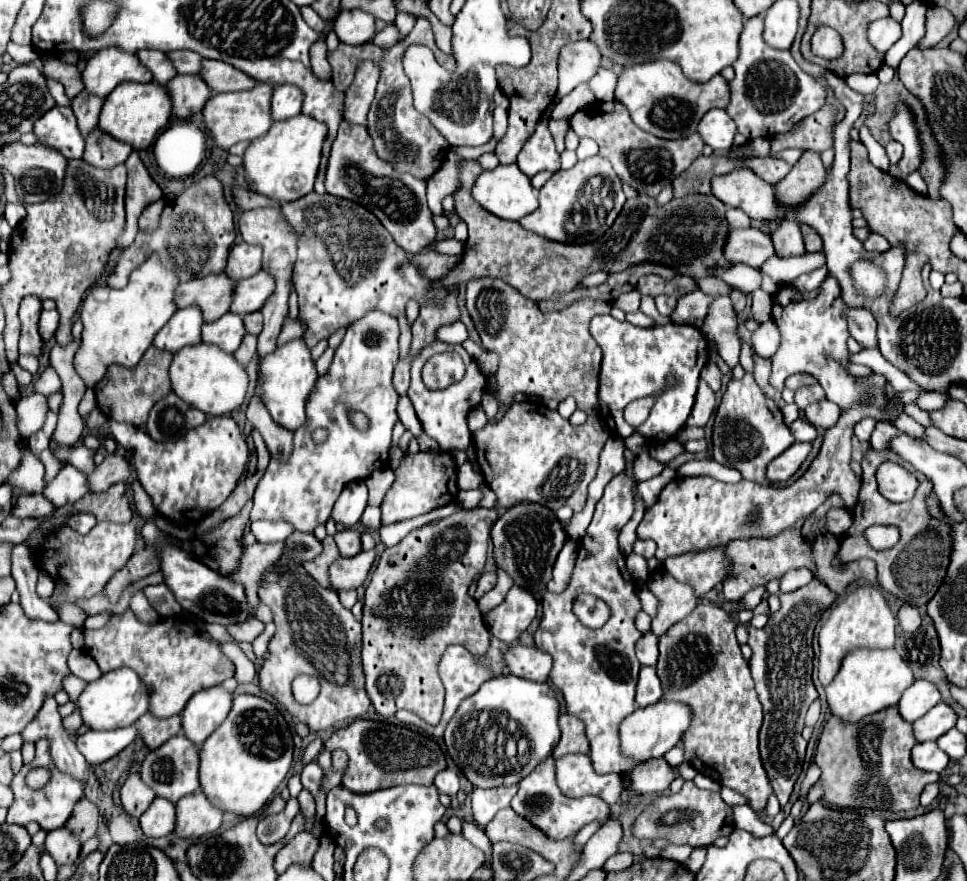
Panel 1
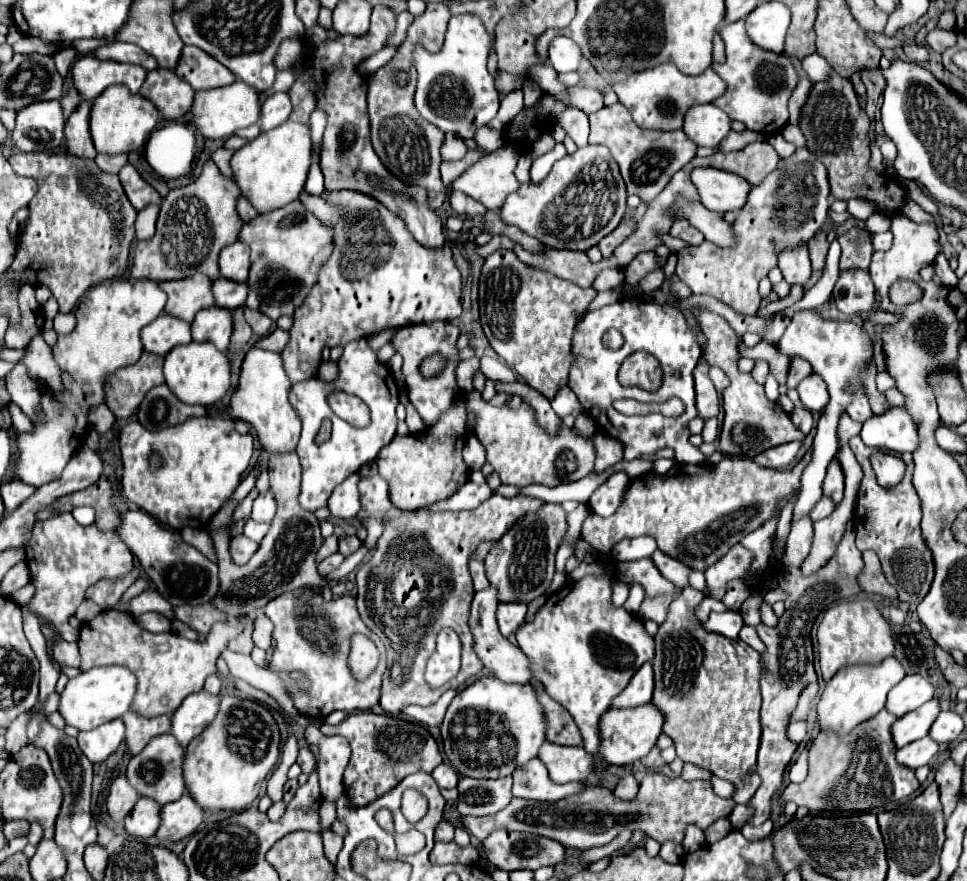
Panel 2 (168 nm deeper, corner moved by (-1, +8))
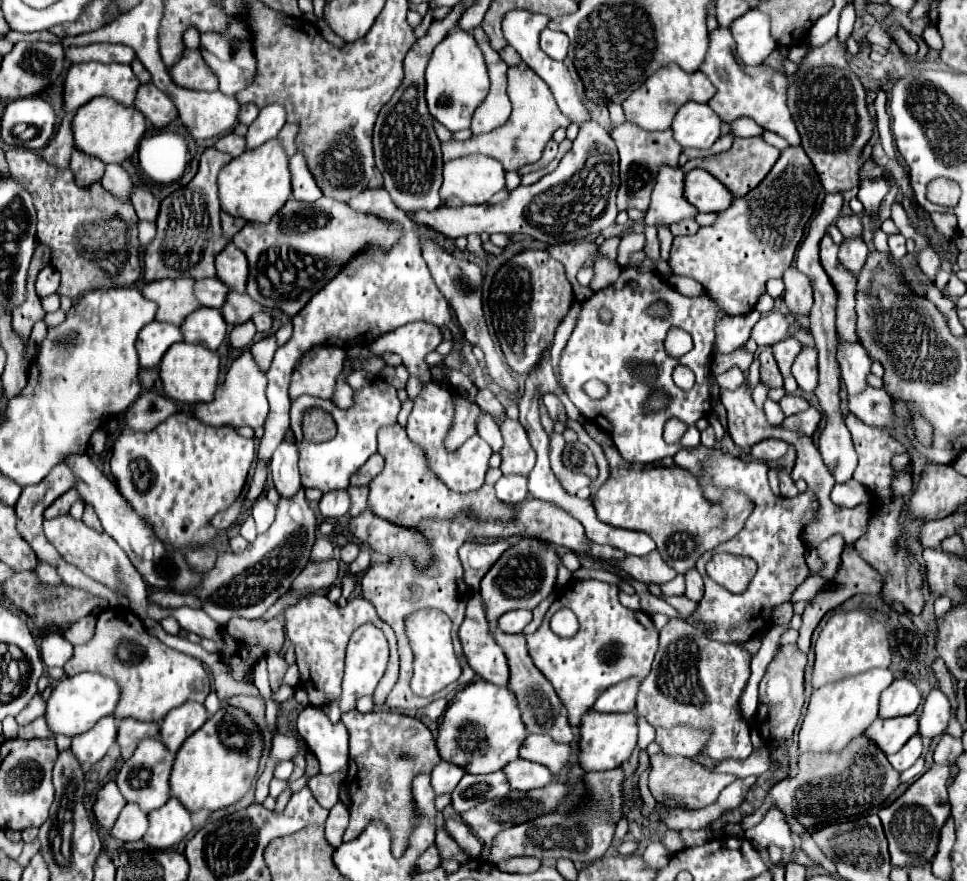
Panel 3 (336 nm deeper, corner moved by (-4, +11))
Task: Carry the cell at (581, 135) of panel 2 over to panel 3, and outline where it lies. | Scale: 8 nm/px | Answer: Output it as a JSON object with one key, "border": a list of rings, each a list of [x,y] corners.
{"border":[[[512,9],[512,11],[506,13],[504,19],[502,19],[502,33],[504,33],[508,45],[518,51],[518,55],[522,57],[522,61],[524,61],[538,77],[542,77],[542,79],[548,83],[548,87],[550,87],[550,91],[552,91],[552,95],[554,95],[554,99],[556,99],[560,111],[562,111],[564,115],[568,115],[568,117],[572,119],[572,123],[580,125],[580,123],[584,123],[584,121],[590,119],[590,113],[588,113],[586,107],[584,107],[584,97],[578,93],[578,89],[576,89],[576,85],[574,85],[574,81],[572,81],[568,69],[564,67],[564,63],[550,59],[550,57],[538,47],[538,35],[540,35],[540,31],[542,31],[548,23],[550,23],[550,17],[546,17],[546,15],[542,15],[542,13],[534,13],[534,11],[526,11],[526,9]]]}

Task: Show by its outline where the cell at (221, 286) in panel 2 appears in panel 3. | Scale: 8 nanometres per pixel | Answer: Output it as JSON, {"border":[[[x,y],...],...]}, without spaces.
{"border":[[[212,277],[212,279],[196,281],[194,295],[198,295],[198,301],[202,301],[202,307],[216,307],[216,309],[220,309],[228,291],[230,289],[224,283],[220,283],[216,277]]]}

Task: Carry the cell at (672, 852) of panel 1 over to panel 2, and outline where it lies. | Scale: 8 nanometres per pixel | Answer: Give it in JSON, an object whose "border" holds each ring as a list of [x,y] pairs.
{"border":[[[663,842],[659,856],[661,856],[663,860],[667,860],[669,864],[677,864],[677,862],[681,862],[681,858],[683,858],[683,848],[681,848],[681,844],[677,844],[677,842]]]}

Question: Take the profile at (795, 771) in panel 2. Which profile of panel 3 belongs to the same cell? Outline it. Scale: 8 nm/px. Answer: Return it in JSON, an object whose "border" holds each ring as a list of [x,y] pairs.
{"border":[[[870,669],[866,673],[816,689],[810,697],[806,717],[798,733],[800,754],[806,751],[816,751],[816,753],[842,751],[854,737],[862,735],[864,729],[878,717],[878,697],[892,681],[894,677],[890,669]]]}

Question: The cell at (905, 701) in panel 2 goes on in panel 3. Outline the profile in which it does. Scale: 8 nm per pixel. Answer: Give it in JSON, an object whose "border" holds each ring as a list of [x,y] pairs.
{"border":[[[896,679],[880,697],[878,717],[902,717],[912,715],[922,701],[918,685],[912,679]]]}

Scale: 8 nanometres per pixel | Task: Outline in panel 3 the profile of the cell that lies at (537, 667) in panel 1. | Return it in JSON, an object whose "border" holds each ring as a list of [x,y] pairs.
{"border":[[[478,593],[466,605],[458,637],[470,669],[474,669],[474,673],[484,681],[504,687],[508,683],[508,663],[504,651],[494,643],[488,631],[484,605]]]}

